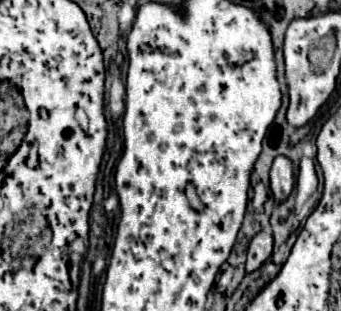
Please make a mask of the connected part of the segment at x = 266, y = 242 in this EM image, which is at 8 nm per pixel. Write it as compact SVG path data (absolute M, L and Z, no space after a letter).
M268 232L256 234L248 246L246 272L258 270L270 256L272 256L272 234L268 234Z

